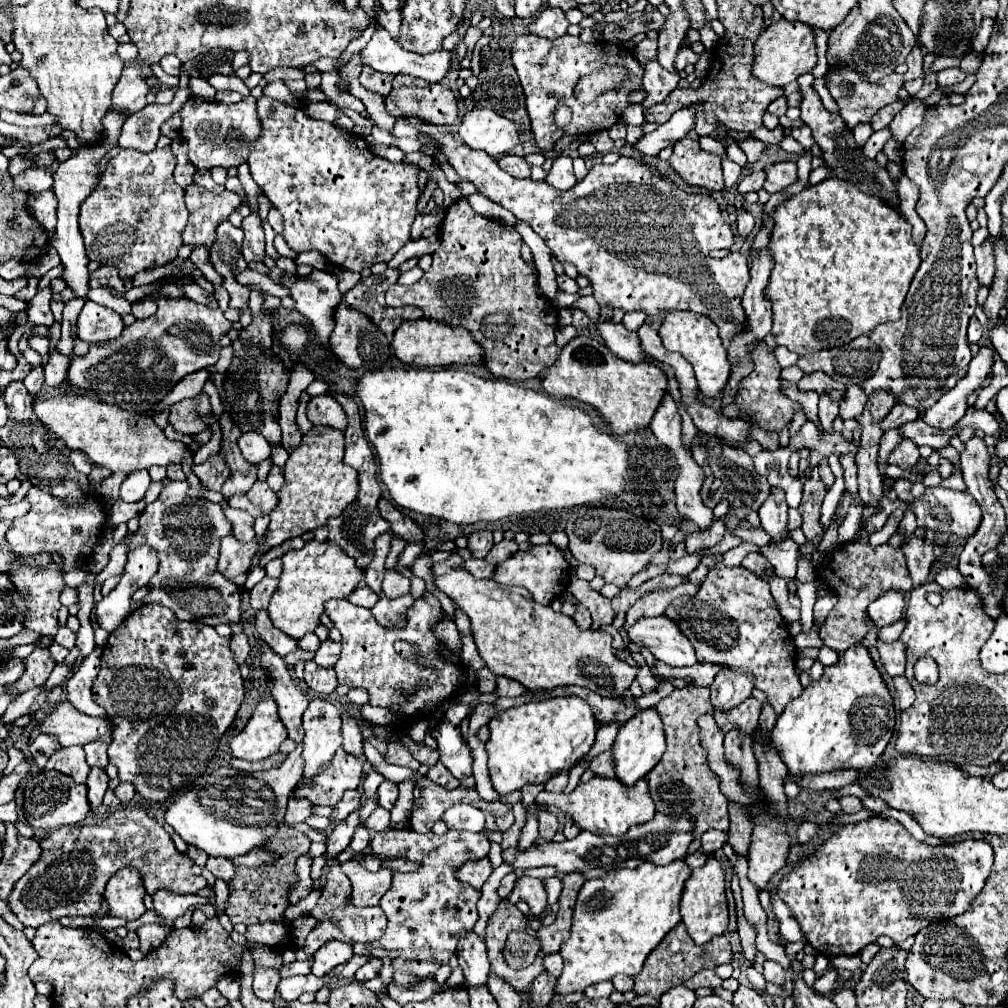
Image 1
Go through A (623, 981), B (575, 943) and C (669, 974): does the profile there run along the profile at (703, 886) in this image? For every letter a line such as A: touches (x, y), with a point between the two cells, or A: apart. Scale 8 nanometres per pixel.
A: apart
B: touches (681, 895)
C: touches (693, 940)

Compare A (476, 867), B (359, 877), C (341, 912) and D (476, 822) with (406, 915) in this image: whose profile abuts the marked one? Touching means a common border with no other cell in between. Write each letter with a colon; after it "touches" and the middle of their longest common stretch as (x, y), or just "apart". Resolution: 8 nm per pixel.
A: touches (464, 881)
B: touches (387, 890)
C: touches (385, 928)
D: touches (466, 831)

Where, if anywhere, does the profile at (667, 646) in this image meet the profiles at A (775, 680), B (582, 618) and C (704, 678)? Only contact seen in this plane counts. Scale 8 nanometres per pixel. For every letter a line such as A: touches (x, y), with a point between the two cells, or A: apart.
A: touches (684, 634)
B: apart
C: touches (686, 666)

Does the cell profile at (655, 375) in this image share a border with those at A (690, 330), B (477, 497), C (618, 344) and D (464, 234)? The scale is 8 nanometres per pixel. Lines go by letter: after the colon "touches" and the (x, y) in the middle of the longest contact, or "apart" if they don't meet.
A: apart
B: touches (551, 395)
C: touches (617, 355)
D: touches (551, 364)

